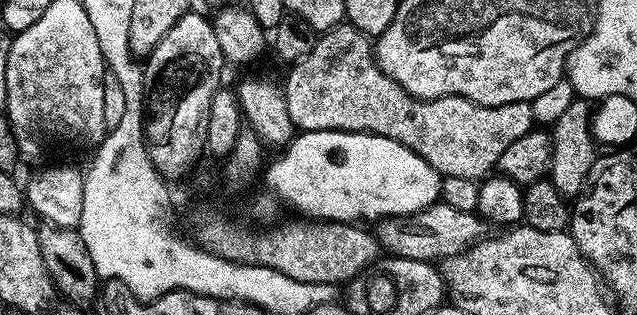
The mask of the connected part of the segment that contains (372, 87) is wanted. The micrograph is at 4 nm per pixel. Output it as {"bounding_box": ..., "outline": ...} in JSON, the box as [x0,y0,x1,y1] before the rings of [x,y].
{"bounding_box":[282,23,534,178],"outline":[[[341,23],[323,32],[311,48],[295,58],[291,65],[286,81],[282,84],[282,96],[297,130],[342,130],[344,133],[370,133],[392,137],[400,145],[418,154],[443,178],[483,178],[497,166],[504,150],[534,127],[532,104],[527,101],[478,105],[456,94],[424,101],[409,96],[400,84],[390,80],[376,64],[371,40],[347,23]]]}

